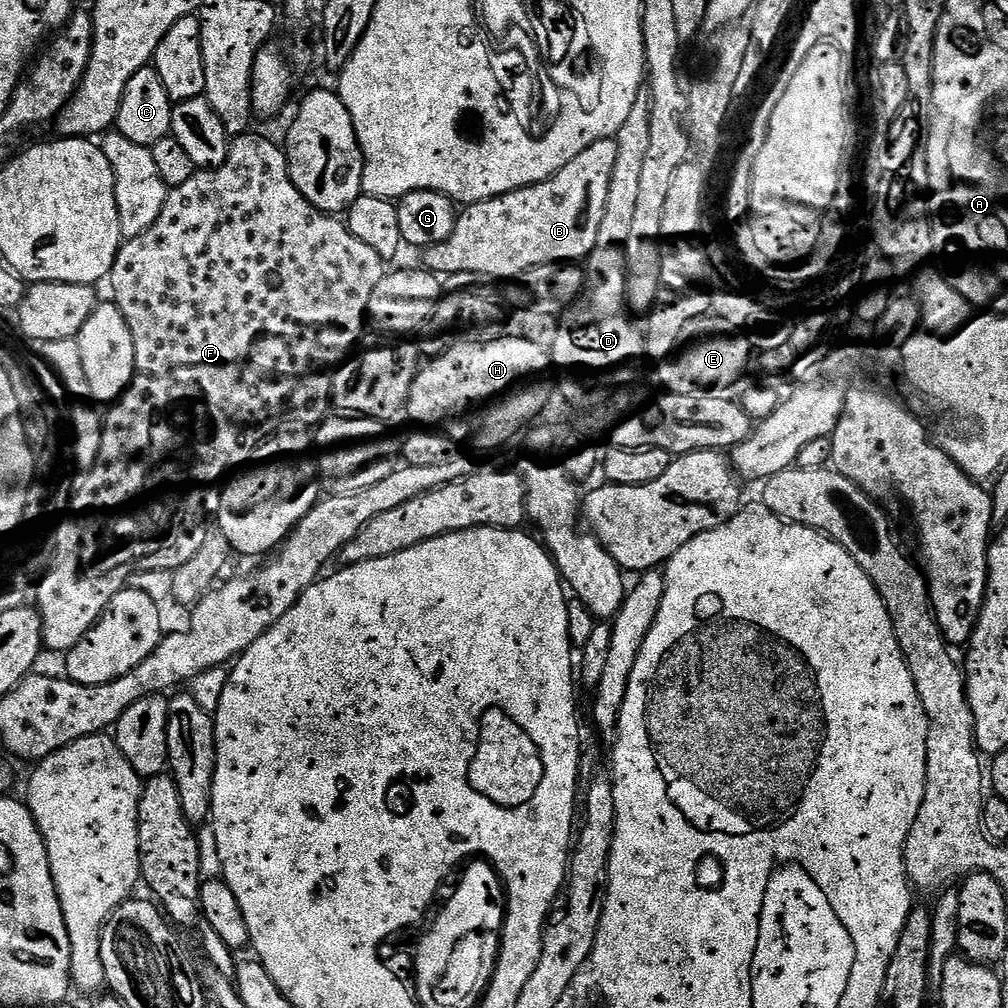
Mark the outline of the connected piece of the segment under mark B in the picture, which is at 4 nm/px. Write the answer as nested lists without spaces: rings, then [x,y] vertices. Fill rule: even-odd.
[[[615,139],[596,140],[594,146],[582,150],[578,158],[574,158],[574,162],[562,166],[562,170],[558,170],[558,174],[554,174],[549,180],[467,205],[457,215],[454,234],[450,234],[450,238],[446,238],[446,242],[438,242],[423,249],[423,267],[437,274],[472,271],[483,278],[515,278],[536,264],[587,261],[598,242],[598,226],[602,226],[602,214],[606,214],[606,190],[610,190],[614,158],[618,158]]]

